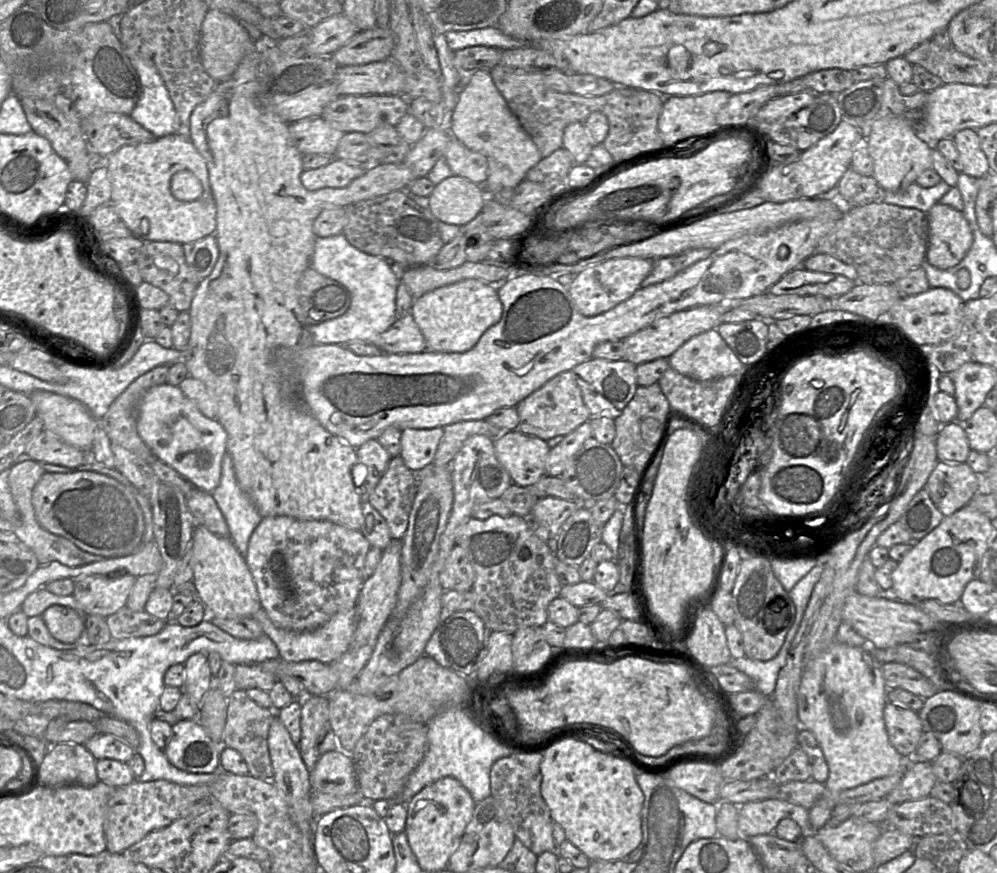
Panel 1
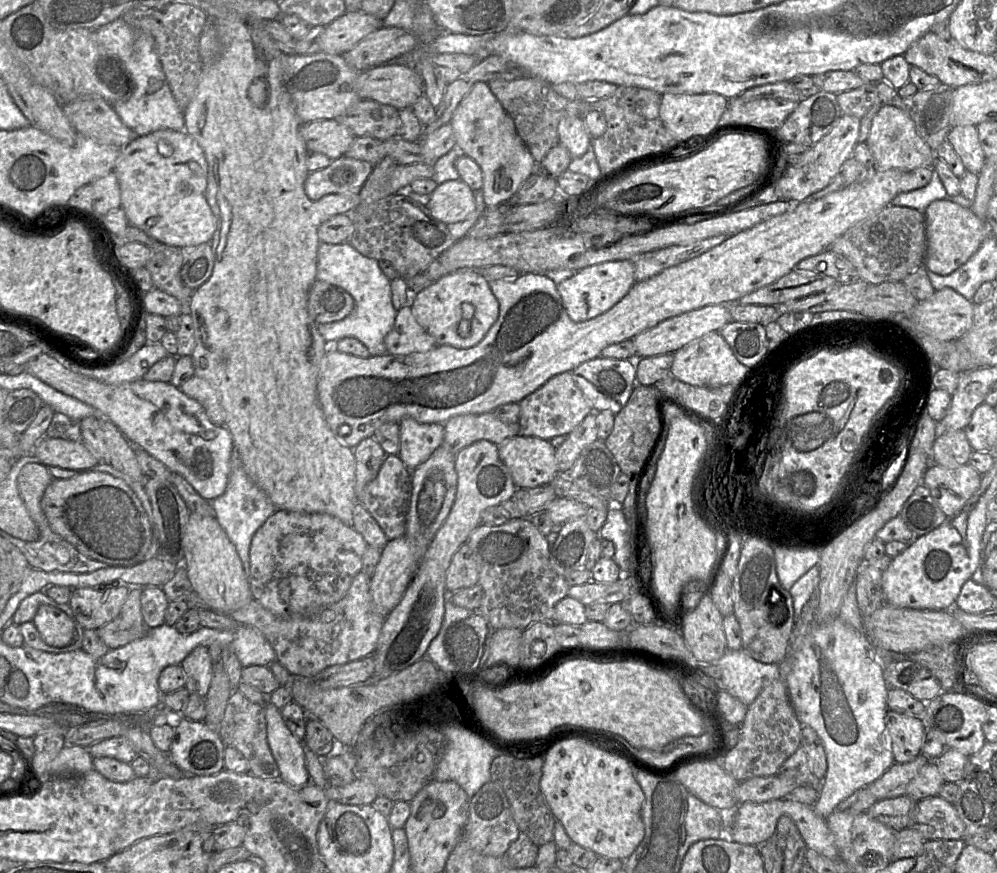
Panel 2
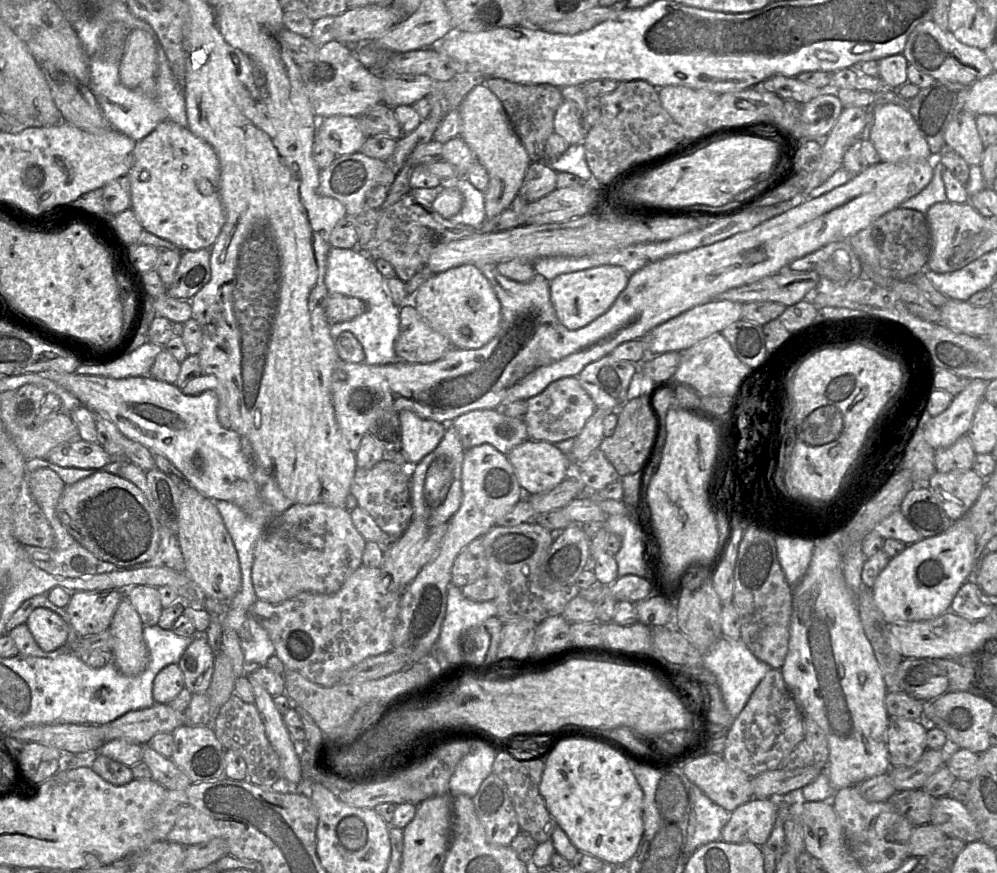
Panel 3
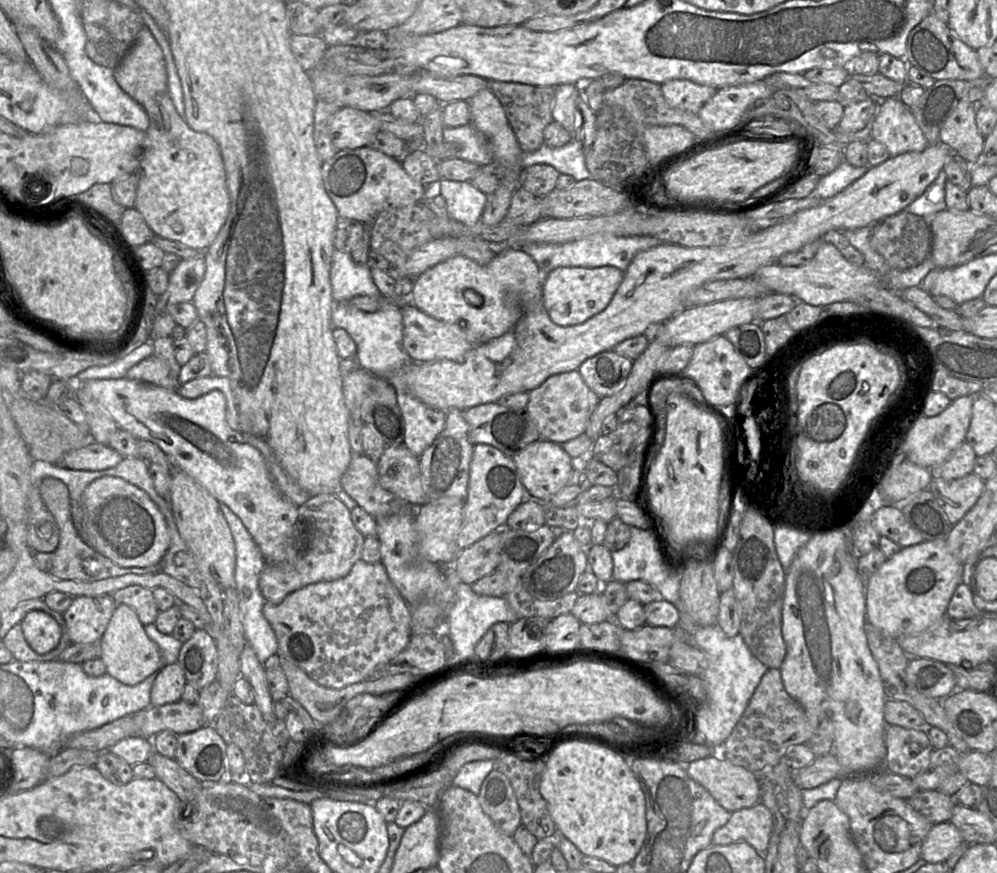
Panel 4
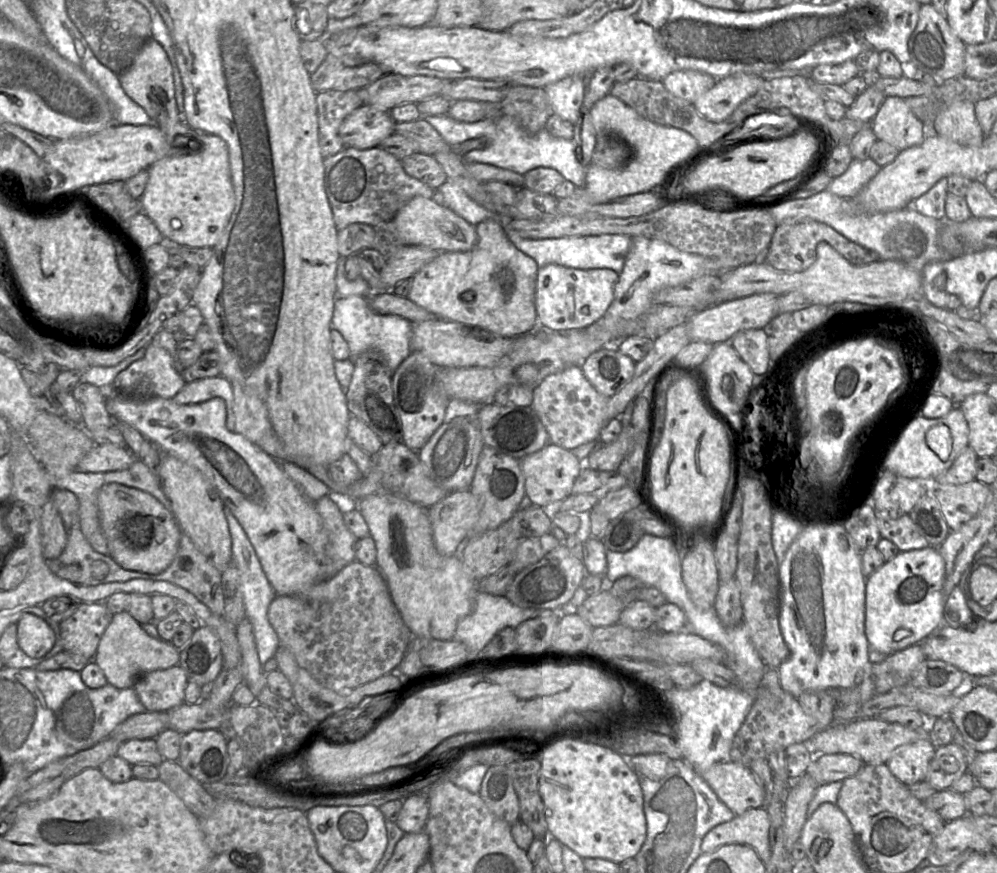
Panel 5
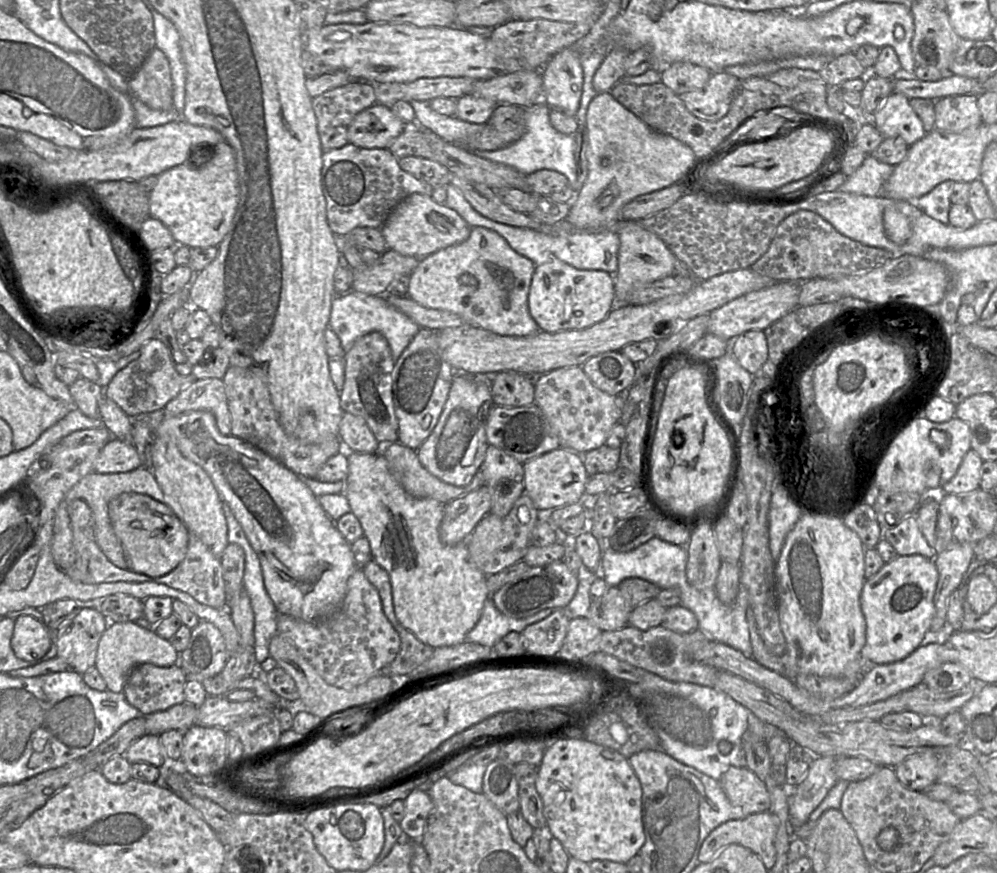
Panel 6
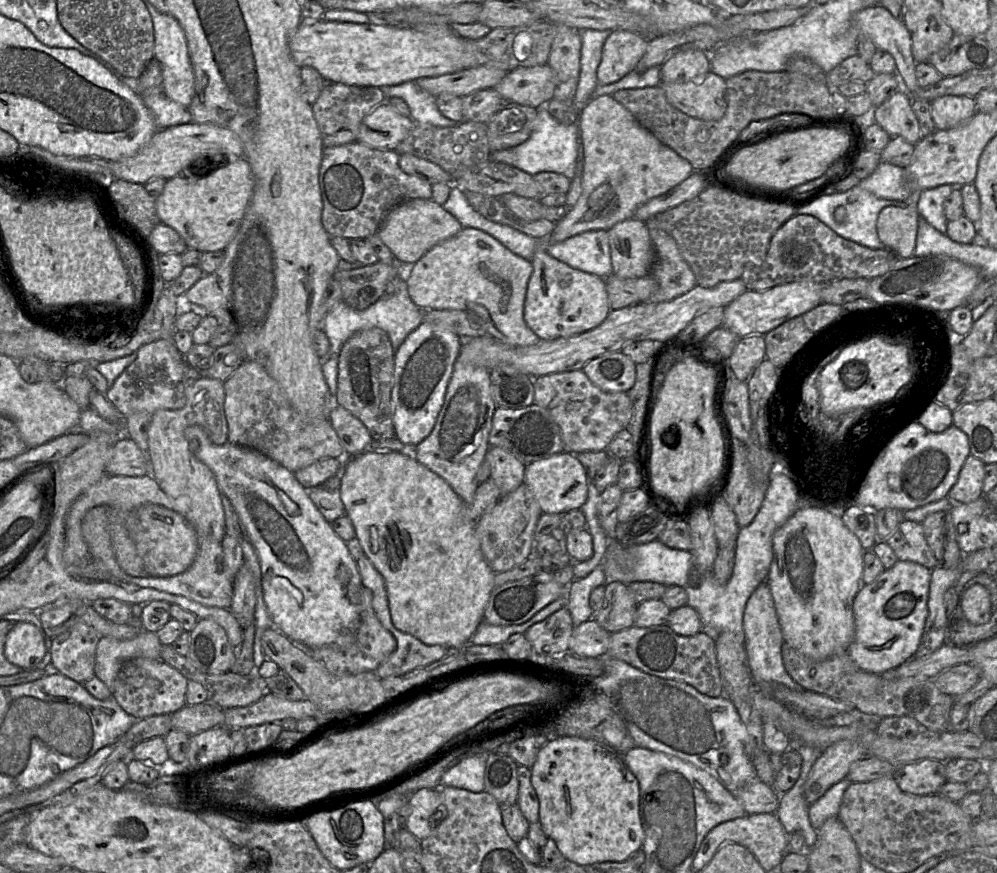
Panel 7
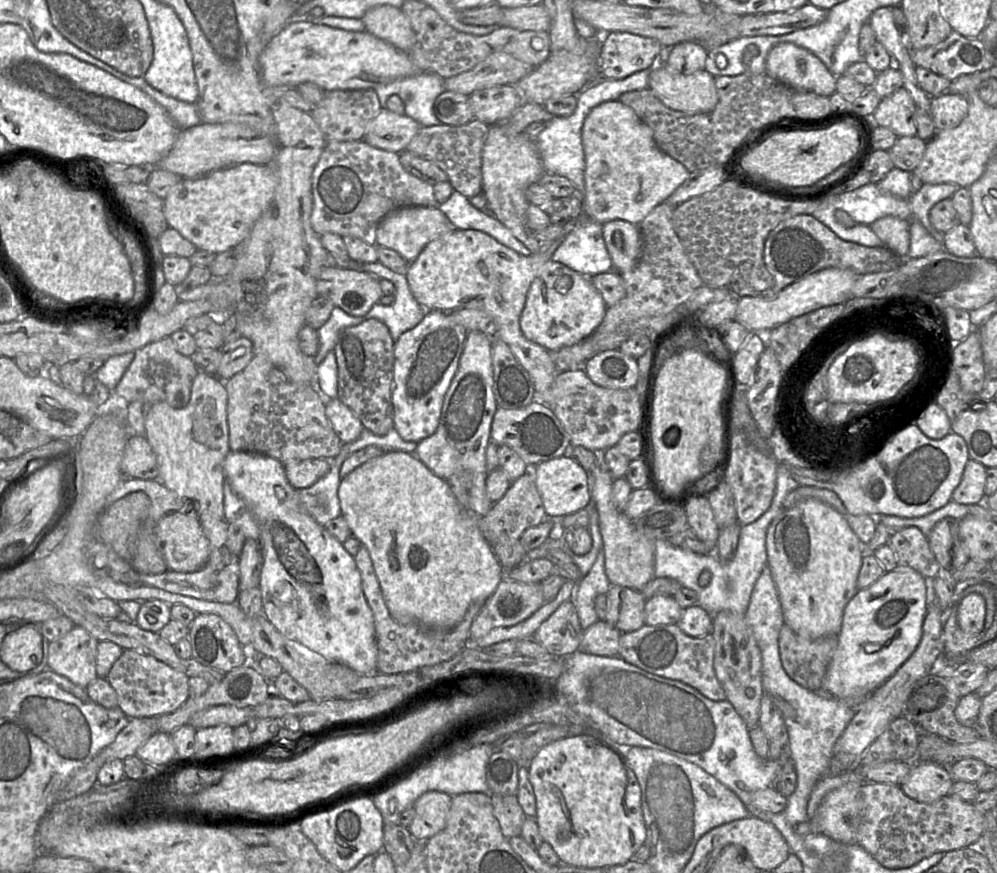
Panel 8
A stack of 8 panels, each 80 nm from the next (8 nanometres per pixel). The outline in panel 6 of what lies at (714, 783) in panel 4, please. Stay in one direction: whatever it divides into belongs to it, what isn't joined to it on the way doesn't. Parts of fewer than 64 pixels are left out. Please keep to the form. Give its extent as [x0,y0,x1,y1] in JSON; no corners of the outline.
[718,766,770,817]

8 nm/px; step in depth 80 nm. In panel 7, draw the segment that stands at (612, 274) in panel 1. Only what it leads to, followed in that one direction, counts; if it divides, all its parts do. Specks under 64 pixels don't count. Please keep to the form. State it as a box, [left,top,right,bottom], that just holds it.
[524,241,610,341]

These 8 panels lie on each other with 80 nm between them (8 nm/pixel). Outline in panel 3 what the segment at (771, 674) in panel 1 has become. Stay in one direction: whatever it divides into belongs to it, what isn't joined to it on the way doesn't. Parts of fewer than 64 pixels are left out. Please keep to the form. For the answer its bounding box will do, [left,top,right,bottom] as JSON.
[703,634,772,718]

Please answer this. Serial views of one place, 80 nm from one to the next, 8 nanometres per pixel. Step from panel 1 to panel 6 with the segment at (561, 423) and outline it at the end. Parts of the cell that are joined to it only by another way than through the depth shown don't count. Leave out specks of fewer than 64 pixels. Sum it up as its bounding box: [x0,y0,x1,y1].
[534,366,624,453]

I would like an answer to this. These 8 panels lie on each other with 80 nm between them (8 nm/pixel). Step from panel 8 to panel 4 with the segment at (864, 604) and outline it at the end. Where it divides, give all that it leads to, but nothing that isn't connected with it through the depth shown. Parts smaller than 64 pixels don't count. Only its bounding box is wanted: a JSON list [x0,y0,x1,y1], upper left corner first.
[866,539,963,638]

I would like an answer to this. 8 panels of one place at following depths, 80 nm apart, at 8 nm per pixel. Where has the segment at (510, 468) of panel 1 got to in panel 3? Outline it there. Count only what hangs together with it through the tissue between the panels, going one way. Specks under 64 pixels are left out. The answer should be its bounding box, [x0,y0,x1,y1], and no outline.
[507,439,572,495]

